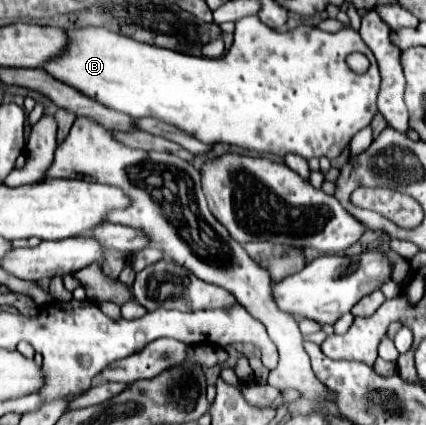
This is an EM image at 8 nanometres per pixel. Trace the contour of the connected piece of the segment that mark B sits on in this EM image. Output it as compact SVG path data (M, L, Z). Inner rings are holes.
M244 16L240 20L236 20L236 30L234 30L234 44L230 46L230 50L226 52L226 56L220 58L206 58L206 56L188 56L182 52L174 52L168 48L158 48L158 46L150 46L138 40L132 40L128 36L122 36L118 32L106 30L106 28L80 28L80 30L68 30L70 38L74 40L74 44L70 44L70 52L66 52L66 56L62 56L62 60L54 60L54 64L46 64L46 72L58 76L64 84L70 84L74 88L78 88L80 92L86 92L86 96L98 100L100 104L106 104L118 112L130 114L132 118L158 118L164 120L168 124L174 124L176 128L182 128L184 132L190 132L194 138L206 142L206 144L230 144L230 146L240 146L244 150L254 150L260 154L276 154L276 156L286 156L286 154L298 154L304 160L310 158L322 158L326 156L328 160L338 158L344 148L350 144L352 136L356 132L360 132L362 128L370 126L378 108L376 108L376 98L380 92L380 70L376 64L374 54L370 52L370 48L364 44L364 40L360 38L360 34L352 28L340 30L336 34L330 32L322 32L316 26L298 26L290 32L276 32L272 28L266 28L266 24L258 18L258 16ZM352 52L362 52L368 56L370 60L370 68L364 74L356 74L348 68L346 64L346 56Z

